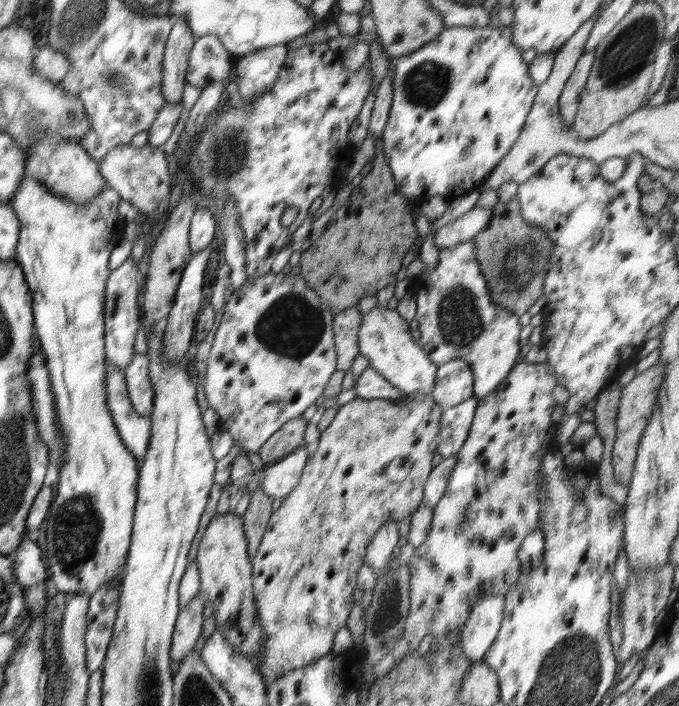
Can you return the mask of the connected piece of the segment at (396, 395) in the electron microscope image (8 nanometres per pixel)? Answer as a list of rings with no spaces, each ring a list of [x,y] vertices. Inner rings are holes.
[[[367,367],[355,381],[356,397],[362,399],[385,399],[404,401],[405,393],[390,384],[377,370]]]

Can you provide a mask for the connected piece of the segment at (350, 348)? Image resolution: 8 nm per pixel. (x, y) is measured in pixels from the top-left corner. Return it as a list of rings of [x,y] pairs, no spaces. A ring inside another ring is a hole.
[[[356,306],[334,315],[333,337],[337,354],[337,370],[347,371],[360,354],[358,333],[363,314]]]

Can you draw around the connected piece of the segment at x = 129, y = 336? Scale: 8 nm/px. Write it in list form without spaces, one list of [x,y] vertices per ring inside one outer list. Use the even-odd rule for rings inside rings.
[[[128,257],[118,268],[110,271],[105,286],[105,360],[124,371],[129,367],[134,352],[134,340],[138,332],[140,307],[136,304],[140,277],[137,265]]]

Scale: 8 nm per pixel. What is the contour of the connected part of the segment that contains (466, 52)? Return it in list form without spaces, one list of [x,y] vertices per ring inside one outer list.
[[[490,25],[482,28],[453,26],[452,28],[445,28],[434,40],[427,42],[419,50],[412,52],[412,54],[390,60],[389,68],[391,71],[393,99],[389,110],[390,115],[381,139],[383,140],[384,156],[387,158],[390,172],[397,186],[397,192],[405,199],[416,199],[419,203],[436,195],[446,199],[456,199],[475,189],[480,189],[485,183],[487,176],[494,170],[494,167],[503,160],[507,152],[513,147],[534,104],[539,87],[533,83],[529,75],[529,65],[522,59],[523,52],[520,52],[520,47],[517,47],[512,42],[512,33],[513,30],[510,26],[496,27],[494,29]]]

